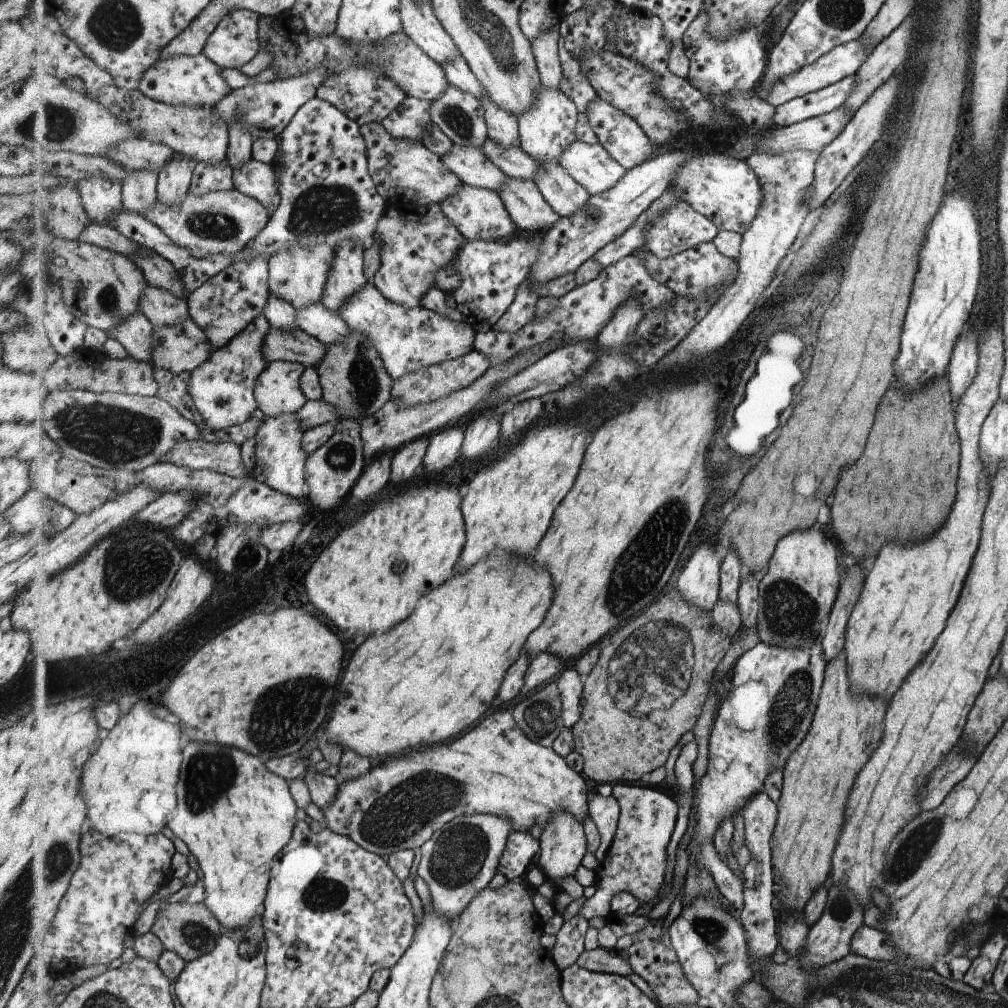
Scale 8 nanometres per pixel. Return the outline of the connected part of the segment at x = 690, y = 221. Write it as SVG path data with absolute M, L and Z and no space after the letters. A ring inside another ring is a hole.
M679 200L670 210L655 219L653 226L646 232L645 248L654 258L669 258L691 247L712 241L720 233L719 227L706 216L697 212L687 201Z

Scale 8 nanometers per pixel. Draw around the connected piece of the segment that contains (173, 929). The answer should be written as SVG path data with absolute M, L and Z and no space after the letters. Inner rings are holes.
M186 902L167 905L157 914L151 931L163 941L167 949L179 953L187 962L213 952L219 937L225 933L221 921L205 903Z

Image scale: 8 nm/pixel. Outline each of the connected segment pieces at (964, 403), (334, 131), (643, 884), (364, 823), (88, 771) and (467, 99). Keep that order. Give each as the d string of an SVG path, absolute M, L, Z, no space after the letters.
M990 315L990 321L985 325L976 341L977 366L975 376L970 385L965 388L961 396L956 400L955 428L958 428L959 440L962 443L963 464L959 464L959 476L957 476L957 498L951 507L951 516L943 528L931 535L931 540L923 539L917 544L897 544L891 542L883 546L883 552L879 551L879 560L871 564L867 584L863 584L861 595L854 606L847 630L847 656L849 656L849 676L851 676L851 688L855 693L871 694L873 692L885 700L891 698L891 694L899 688L901 680L909 674L909 670L927 656L927 650L935 644L950 612L957 604L958 596L965 584L966 576L970 570L970 564L978 550L981 541L982 515L985 514L987 502L990 496L990 479L986 465L982 463L981 454L977 450L977 434L982 428L981 422L985 422L997 400L997 386L999 376L1004 367L1003 345L1001 344L1001 330L998 320Z
M315 97L299 109L279 139L284 152L283 168L286 170L280 178L278 188L282 201L272 214L269 224L243 250L243 254L249 259L257 255L271 258L293 247L313 248L323 244L330 244L335 249L347 239L353 239L365 247L369 246L377 231L379 219L390 202L378 191L371 176L366 153L368 148L360 124L351 120L347 113L334 104Z
M615 783L612 787L613 794L620 802L620 821L608 856L596 869L598 879L595 892L585 899L576 914L587 920L595 916L608 919L612 914L611 898L617 893L631 893L640 900L641 905L652 900L654 906L667 898L667 894L673 890L670 884L664 892L663 886L667 882L665 876L669 868L669 843L672 842L680 811L678 802L655 790L653 786L641 783Z
M498 709L477 723L467 736L387 760L377 766L375 772L371 769L360 778L341 780L333 804L323 810L324 826L334 833L351 837L369 852L388 858L397 851L422 848L437 830L453 818L472 813L507 817L513 821L515 831L528 831L535 823L545 828L550 818L558 815L559 811L573 813L584 824L590 812L591 792L585 784L583 772L575 772L564 756L553 747L546 747L527 736L514 719L511 709Z
M147 700L136 702L126 715L122 715L118 725L108 732L101 742L98 751L87 762L83 772L83 792L89 804L89 818L97 832L108 837L119 836L123 833L145 833L154 835L161 833L167 819L178 807L177 787L181 778L183 750L181 750L181 724L171 724L161 720Z
M451 85L438 99L431 102L431 121L443 130L455 145L483 146L488 137L488 124L484 117L484 106L477 96Z

